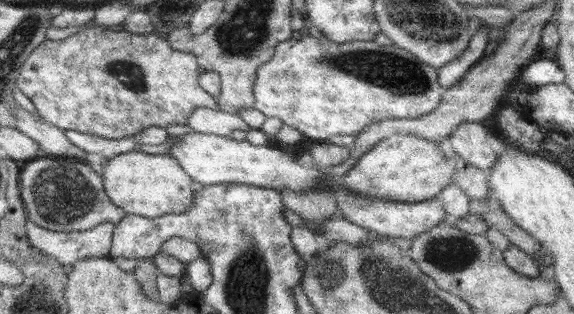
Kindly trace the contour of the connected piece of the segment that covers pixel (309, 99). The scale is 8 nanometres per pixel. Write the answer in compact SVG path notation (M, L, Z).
M304 36L300 40L286 40L276 45L270 62L256 70L254 108L266 118L278 117L283 124L299 130L304 136L325 141L336 135L356 135L366 126L388 118L418 118L440 106L444 89L438 83L437 68L422 62L411 52L396 45L379 45L375 41L342 42L336 44L326 37Z

